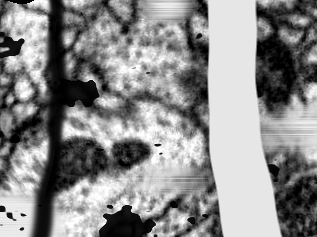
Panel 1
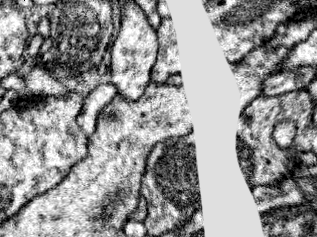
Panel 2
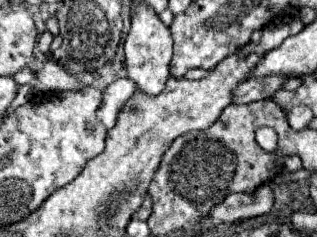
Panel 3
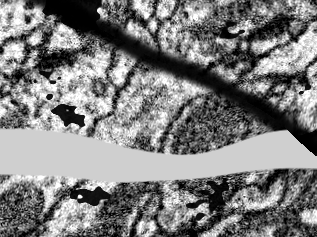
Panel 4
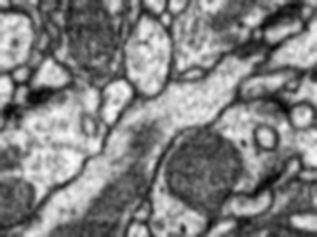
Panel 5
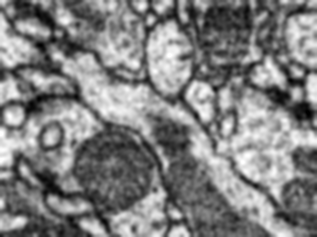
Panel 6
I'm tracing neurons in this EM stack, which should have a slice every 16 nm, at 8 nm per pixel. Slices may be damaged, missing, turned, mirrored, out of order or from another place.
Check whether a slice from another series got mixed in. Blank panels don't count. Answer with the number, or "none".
1

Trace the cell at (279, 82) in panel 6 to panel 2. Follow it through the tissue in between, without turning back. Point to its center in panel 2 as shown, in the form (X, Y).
(38, 83)

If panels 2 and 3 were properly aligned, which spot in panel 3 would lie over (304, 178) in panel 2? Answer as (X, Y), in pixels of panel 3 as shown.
(282, 184)

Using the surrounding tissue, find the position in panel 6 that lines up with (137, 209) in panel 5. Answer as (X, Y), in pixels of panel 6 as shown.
(179, 209)

